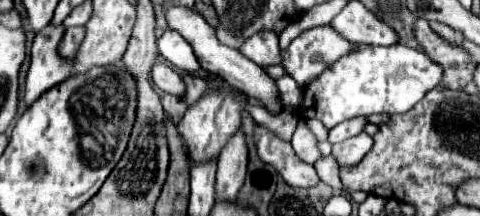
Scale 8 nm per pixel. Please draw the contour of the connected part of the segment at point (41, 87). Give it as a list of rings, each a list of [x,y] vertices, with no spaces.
[[[49,23],[35,35],[35,41],[31,47],[31,67],[29,67],[27,85],[25,85],[27,105],[39,99],[39,95],[45,93],[47,89],[71,77],[73,61],[59,55],[59,43],[63,33],[65,33],[63,25],[55,27],[53,23]]]

